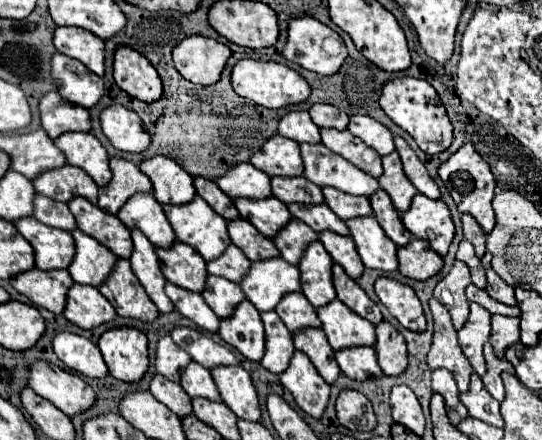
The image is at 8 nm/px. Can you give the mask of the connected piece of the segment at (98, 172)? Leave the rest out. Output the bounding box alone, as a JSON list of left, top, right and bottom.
[54,132,112,186]

